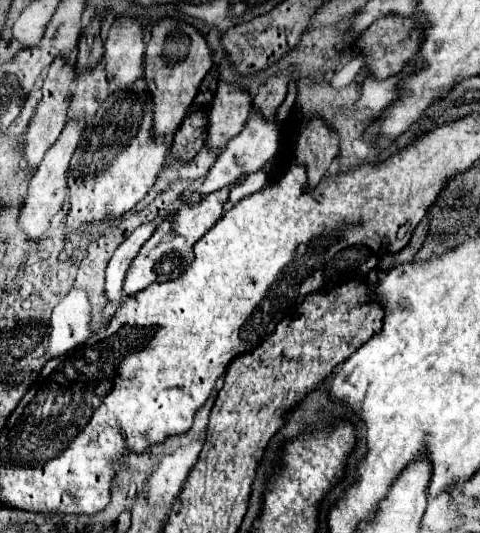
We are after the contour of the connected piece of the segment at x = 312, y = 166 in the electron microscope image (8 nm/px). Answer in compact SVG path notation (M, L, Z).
M314 118L302 130L296 142L296 164L306 168L308 188L314 190L326 174L332 160L338 156L338 134L324 126L320 118Z

